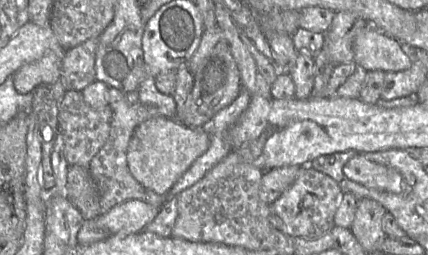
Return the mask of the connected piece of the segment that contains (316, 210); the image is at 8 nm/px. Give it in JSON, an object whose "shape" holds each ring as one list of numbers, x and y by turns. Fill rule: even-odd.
{"shape":[[310,165,300,166,293,184,270,204,271,223,291,237,318,238,335,226,334,216,339,207,344,189,328,175,316,171]]}

